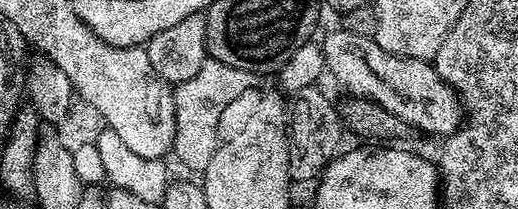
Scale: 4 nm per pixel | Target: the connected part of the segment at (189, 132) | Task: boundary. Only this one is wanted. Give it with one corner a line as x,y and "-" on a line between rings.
207,60
192,79
180,82
172,93
174,113
173,156
178,156
190,169
204,171
219,147
218,124
220,115
232,99
251,92
259,74
250,69
232,67
228,63

